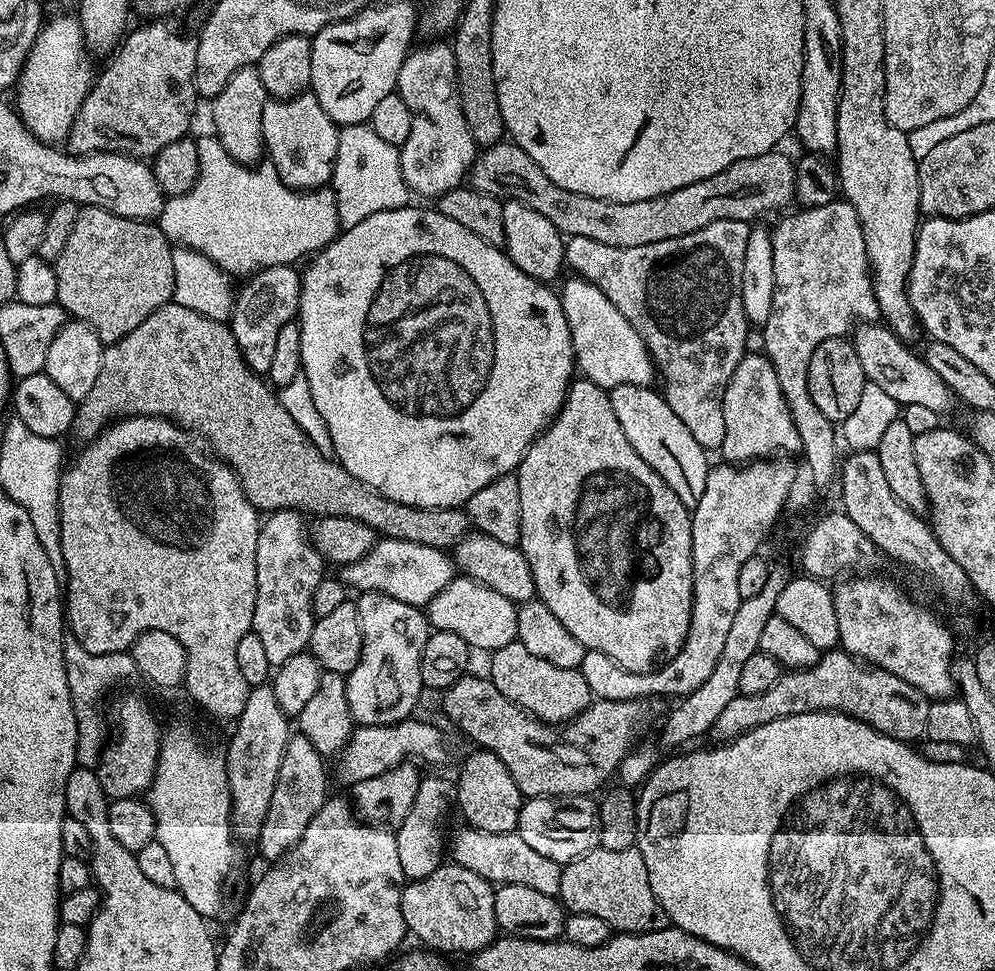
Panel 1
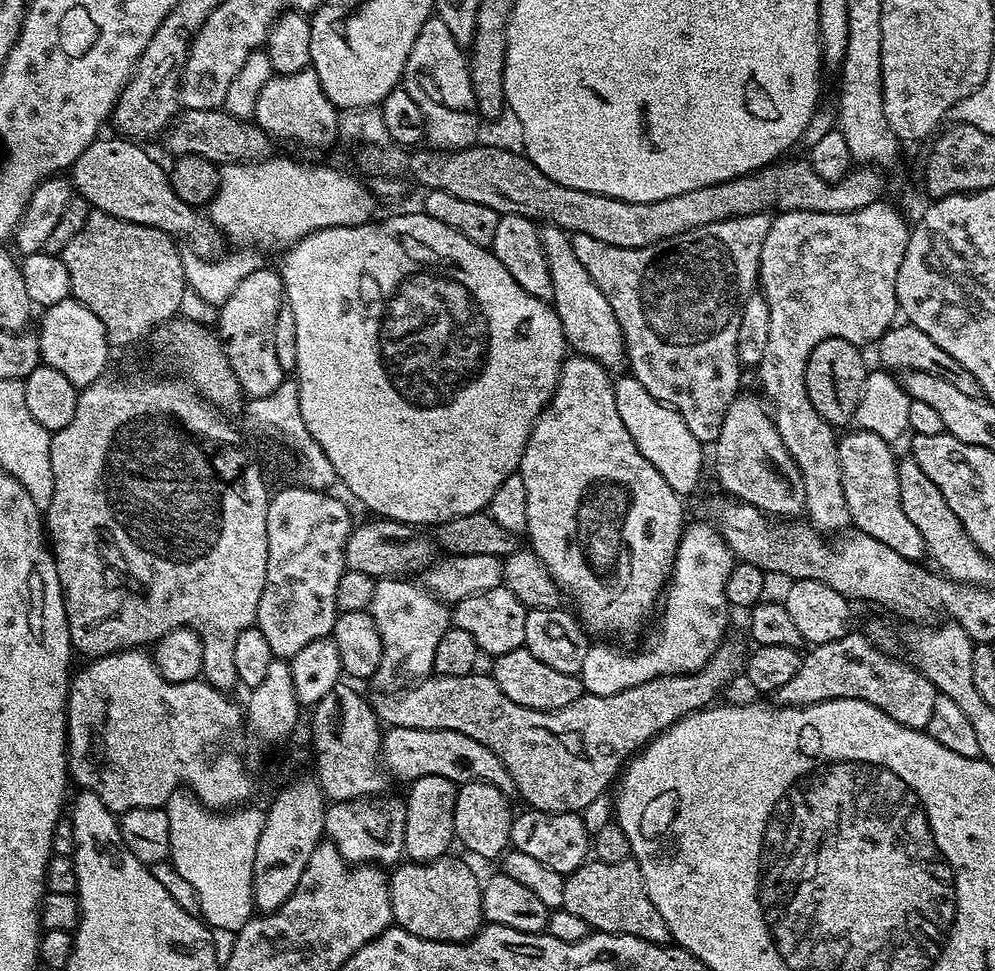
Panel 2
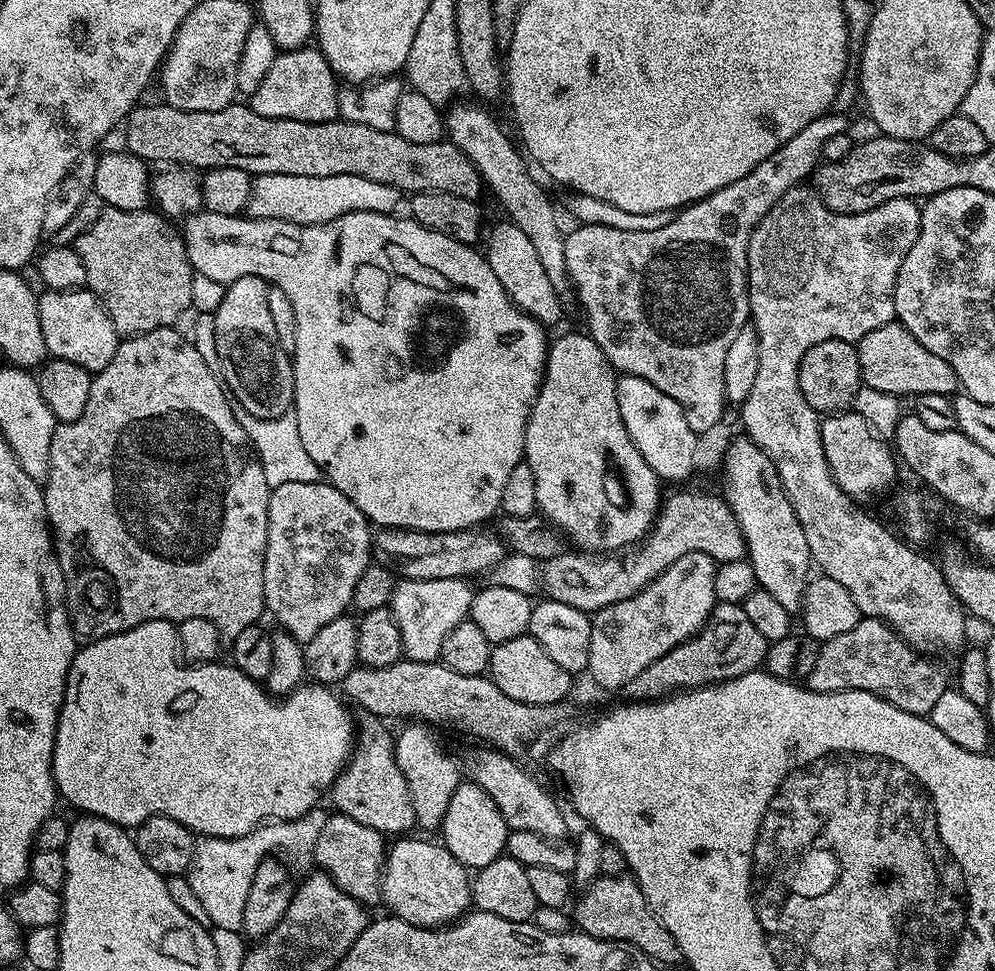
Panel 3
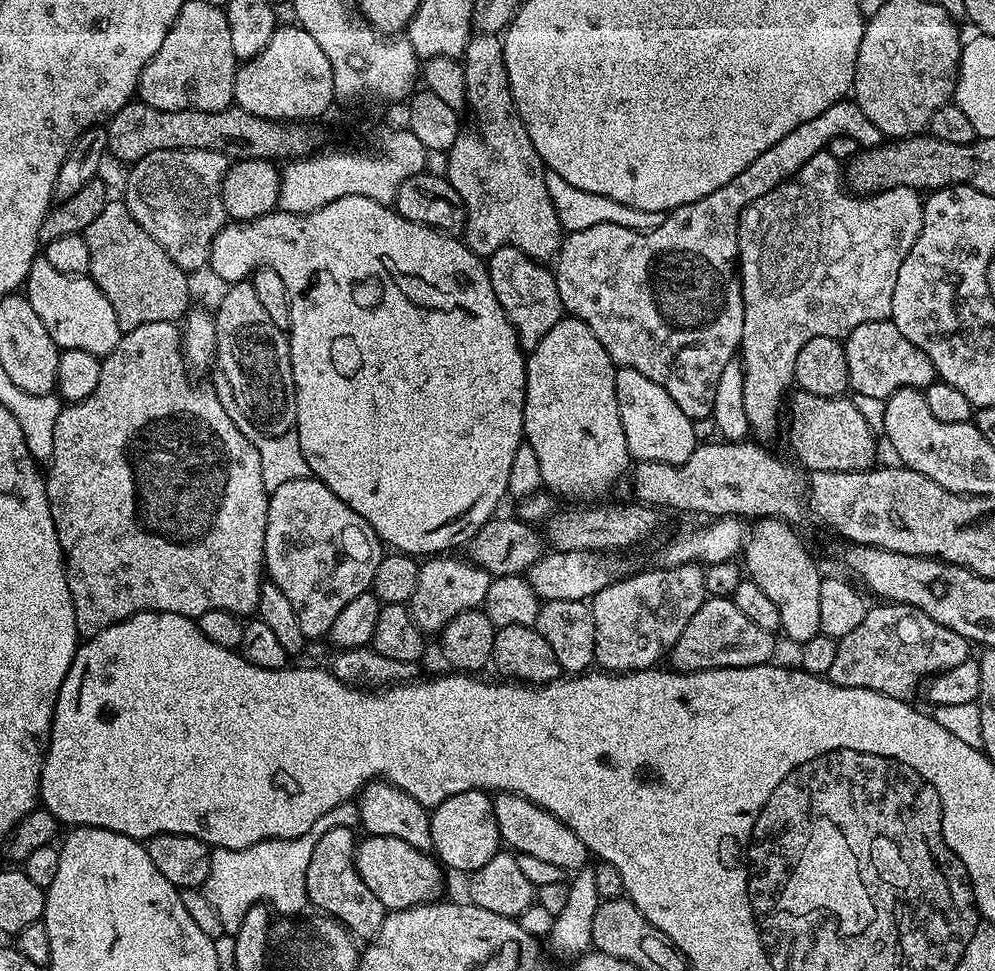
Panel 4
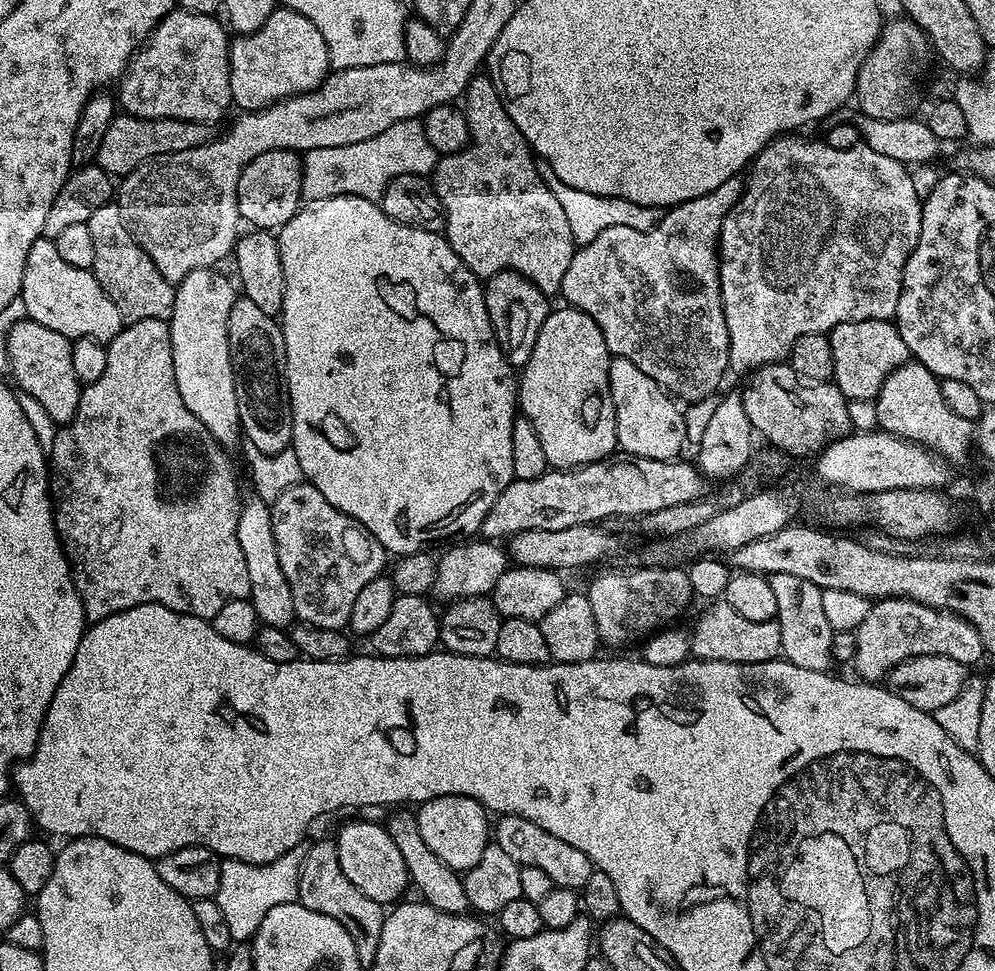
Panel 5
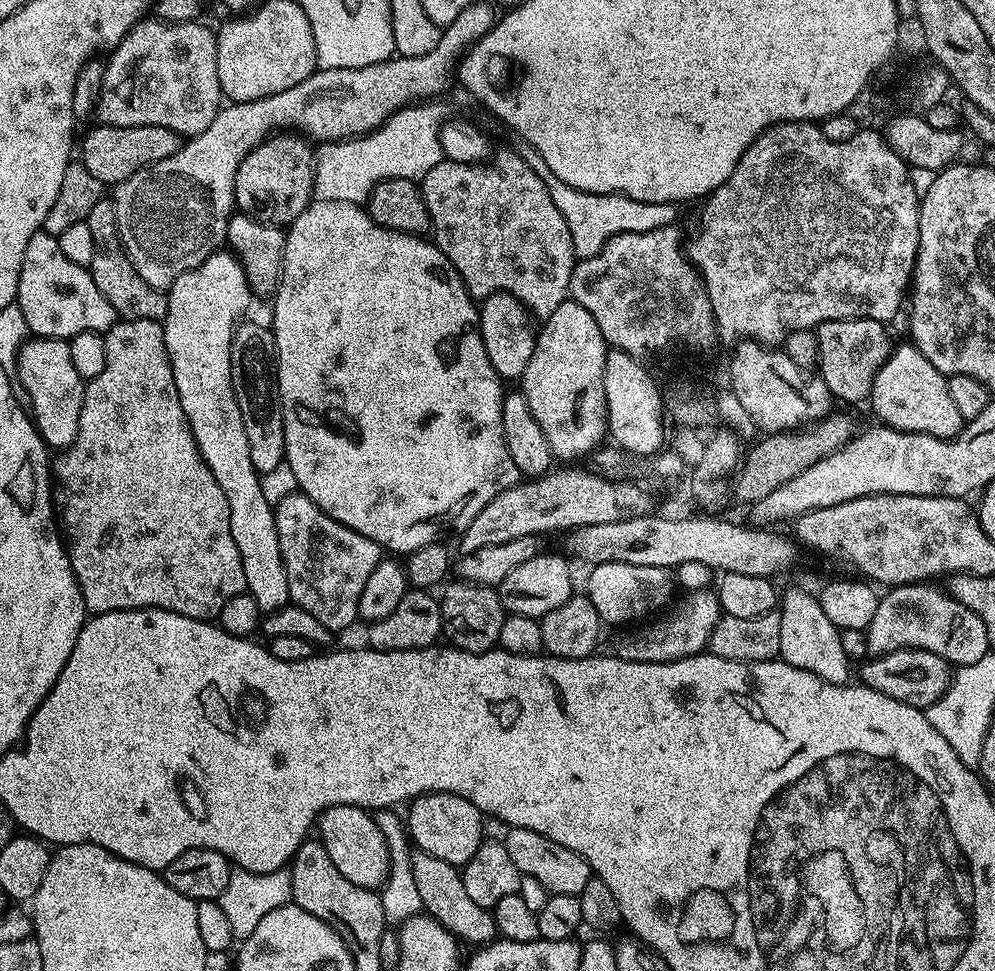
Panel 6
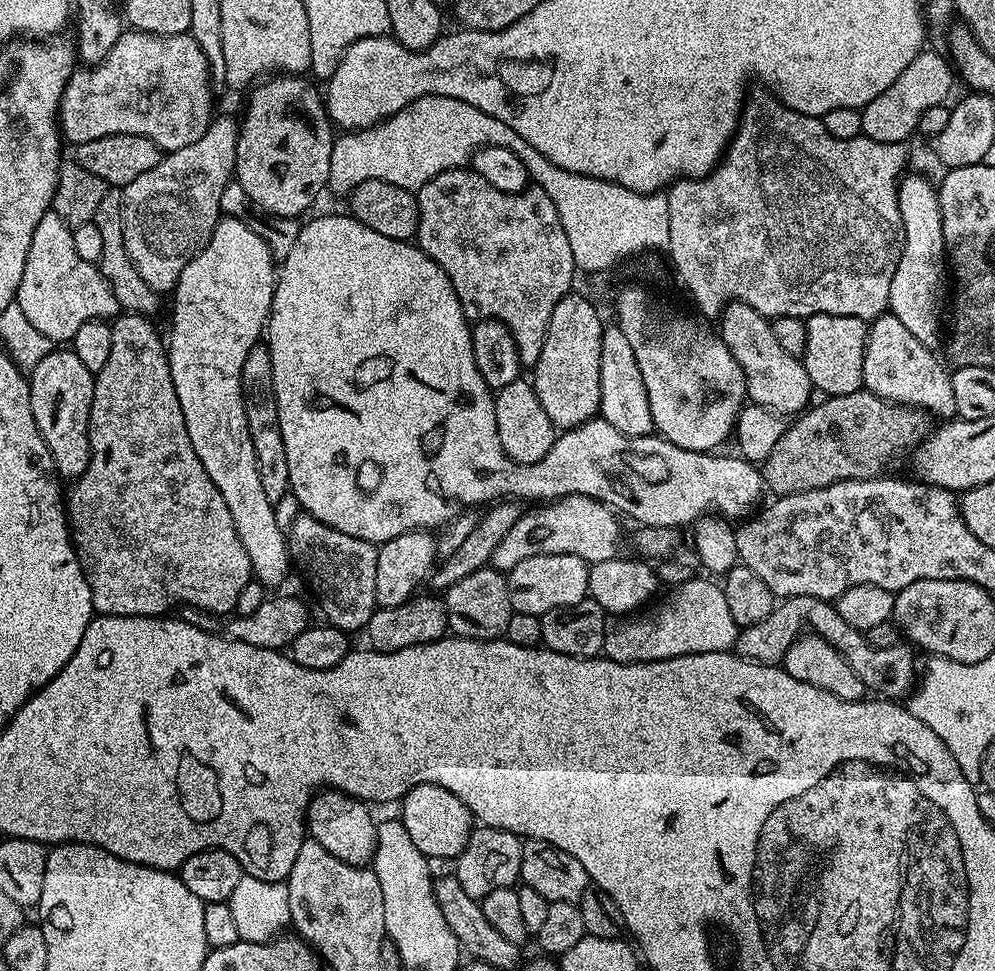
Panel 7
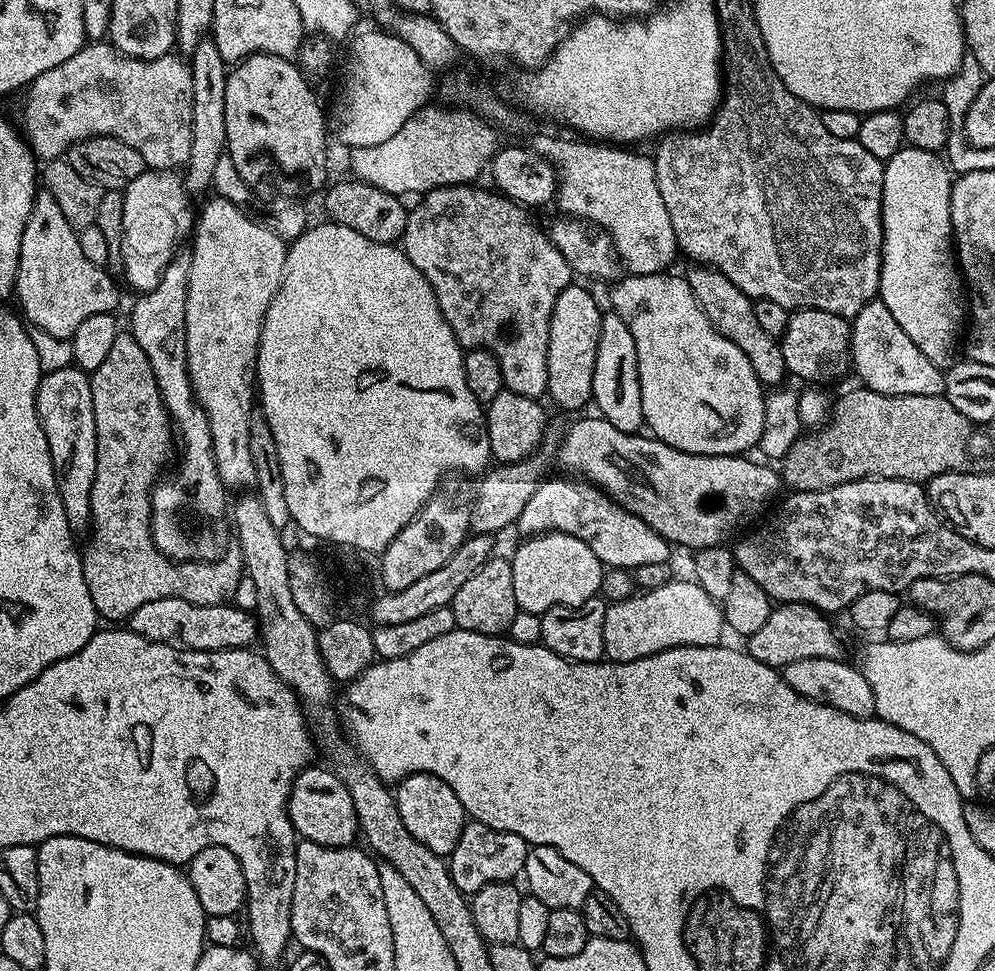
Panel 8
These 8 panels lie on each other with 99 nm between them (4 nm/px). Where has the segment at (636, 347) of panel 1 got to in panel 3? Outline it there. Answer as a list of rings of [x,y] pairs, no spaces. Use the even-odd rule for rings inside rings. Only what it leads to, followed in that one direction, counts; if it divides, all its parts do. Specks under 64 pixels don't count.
[[[479,103],[455,104],[447,109],[449,112],[444,116],[447,139],[456,144],[458,150],[462,150],[466,158],[470,158],[470,162],[474,162],[487,191],[492,191],[508,211],[507,219],[516,224],[518,230],[526,233],[526,238],[530,238],[554,290],[562,298],[567,297],[570,281],[566,270],[565,233],[560,232],[560,224],[556,221],[556,208],[552,205],[551,198],[544,193],[543,186],[528,173],[528,168],[524,165],[525,157],[514,140],[512,145],[511,138],[500,129],[499,122],[486,109],[479,108],[484,106]]]

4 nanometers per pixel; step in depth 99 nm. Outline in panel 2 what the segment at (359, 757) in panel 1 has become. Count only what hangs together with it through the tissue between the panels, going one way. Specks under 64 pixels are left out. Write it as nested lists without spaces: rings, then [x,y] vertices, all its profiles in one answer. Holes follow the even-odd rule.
[[[389,727],[380,738],[380,754],[383,767],[393,777],[411,782],[427,776],[441,776],[453,785],[469,784],[472,780],[481,780],[505,794],[513,791],[512,779],[498,762],[498,754],[493,754],[482,746],[482,742],[474,742],[474,738],[466,738],[466,734],[458,734],[458,730],[414,730],[413,728]]]

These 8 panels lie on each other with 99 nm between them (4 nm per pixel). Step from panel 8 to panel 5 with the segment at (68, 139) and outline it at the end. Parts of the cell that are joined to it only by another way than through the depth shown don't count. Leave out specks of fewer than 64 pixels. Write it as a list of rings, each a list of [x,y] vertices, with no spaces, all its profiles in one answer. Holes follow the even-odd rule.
[[[173,10],[163,16],[159,26],[144,41],[139,52],[132,57],[127,72],[119,81],[118,104],[129,116],[138,118],[174,118],[186,122],[215,125],[232,104],[230,94],[230,32],[215,15]]]

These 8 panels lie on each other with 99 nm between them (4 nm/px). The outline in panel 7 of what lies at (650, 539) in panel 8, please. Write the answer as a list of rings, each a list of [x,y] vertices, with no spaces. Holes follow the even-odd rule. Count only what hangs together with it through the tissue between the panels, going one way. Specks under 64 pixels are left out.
[[[565,496],[559,500],[544,502],[539,505],[537,512],[525,511],[514,526],[494,546],[491,567],[502,573],[510,573],[518,562],[526,562],[526,558],[534,558],[542,554],[574,554],[582,558],[585,564],[591,566],[598,562],[606,562],[621,551],[620,524],[617,513],[589,496]]]

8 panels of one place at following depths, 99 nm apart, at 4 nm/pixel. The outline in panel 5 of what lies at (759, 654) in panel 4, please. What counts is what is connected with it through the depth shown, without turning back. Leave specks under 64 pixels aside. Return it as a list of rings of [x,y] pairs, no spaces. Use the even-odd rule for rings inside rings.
[[[712,602],[700,616],[696,629],[691,629],[691,655],[697,660],[714,662],[734,662],[735,664],[757,664],[775,660],[781,655],[782,630],[777,620],[766,622],[749,622],[742,618],[734,606],[723,602]]]

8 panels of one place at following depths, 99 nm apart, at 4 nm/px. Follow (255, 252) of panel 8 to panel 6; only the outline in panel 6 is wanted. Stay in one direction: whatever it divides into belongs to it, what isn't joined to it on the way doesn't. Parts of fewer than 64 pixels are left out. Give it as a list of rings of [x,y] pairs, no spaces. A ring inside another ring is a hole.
[[[217,250],[213,256],[206,258],[206,262],[194,266],[194,270],[186,270],[186,274],[179,276],[172,283],[172,287],[167,289],[166,295],[168,313],[162,323],[164,345],[174,374],[174,386],[178,386],[178,398],[190,422],[190,430],[194,434],[198,450],[206,466],[214,474],[218,486],[222,486],[222,494],[226,494],[230,502],[230,534],[234,534],[234,546],[238,546],[238,554],[242,554],[246,592],[253,596],[261,613],[267,614],[290,603],[288,583],[276,529],[274,505],[266,502],[266,497],[262,495],[261,473],[256,472],[254,462],[250,462],[250,442],[246,442],[246,426],[242,426],[242,410],[238,410],[230,370],[230,350],[236,325],[241,323],[243,316],[240,315],[251,306],[252,300],[254,301],[254,293],[237,257],[231,251]]]

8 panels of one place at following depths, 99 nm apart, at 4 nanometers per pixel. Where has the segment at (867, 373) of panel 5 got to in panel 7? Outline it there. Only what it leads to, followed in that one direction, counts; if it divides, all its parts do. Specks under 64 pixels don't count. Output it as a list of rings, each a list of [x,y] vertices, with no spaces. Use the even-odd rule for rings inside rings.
[[[814,314],[804,320],[806,342],[804,343],[804,369],[810,374],[810,382],[817,393],[825,397],[854,394],[864,388],[862,362],[866,358],[868,324],[862,318]]]

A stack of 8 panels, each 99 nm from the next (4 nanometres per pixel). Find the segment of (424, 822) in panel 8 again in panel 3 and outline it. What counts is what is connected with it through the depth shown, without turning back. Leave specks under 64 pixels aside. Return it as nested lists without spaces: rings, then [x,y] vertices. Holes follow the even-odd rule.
[[[462,782],[454,790],[446,806],[442,825],[442,843],[458,858],[458,862],[469,870],[479,870],[490,866],[499,856],[505,855],[510,829],[502,818],[502,810],[494,806],[494,798],[482,790],[482,786],[471,782]]]

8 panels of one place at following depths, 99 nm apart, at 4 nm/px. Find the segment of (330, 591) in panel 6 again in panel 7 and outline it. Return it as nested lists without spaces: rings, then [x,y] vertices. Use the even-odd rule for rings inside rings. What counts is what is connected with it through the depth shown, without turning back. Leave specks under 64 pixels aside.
[[[307,514],[297,516],[286,529],[286,539],[291,563],[312,587],[320,612],[328,619],[325,621],[349,634],[355,634],[359,628],[360,631],[367,629],[378,607],[374,594],[378,575],[377,545],[362,538],[350,538],[350,534],[342,534],[342,530],[334,530]]]

